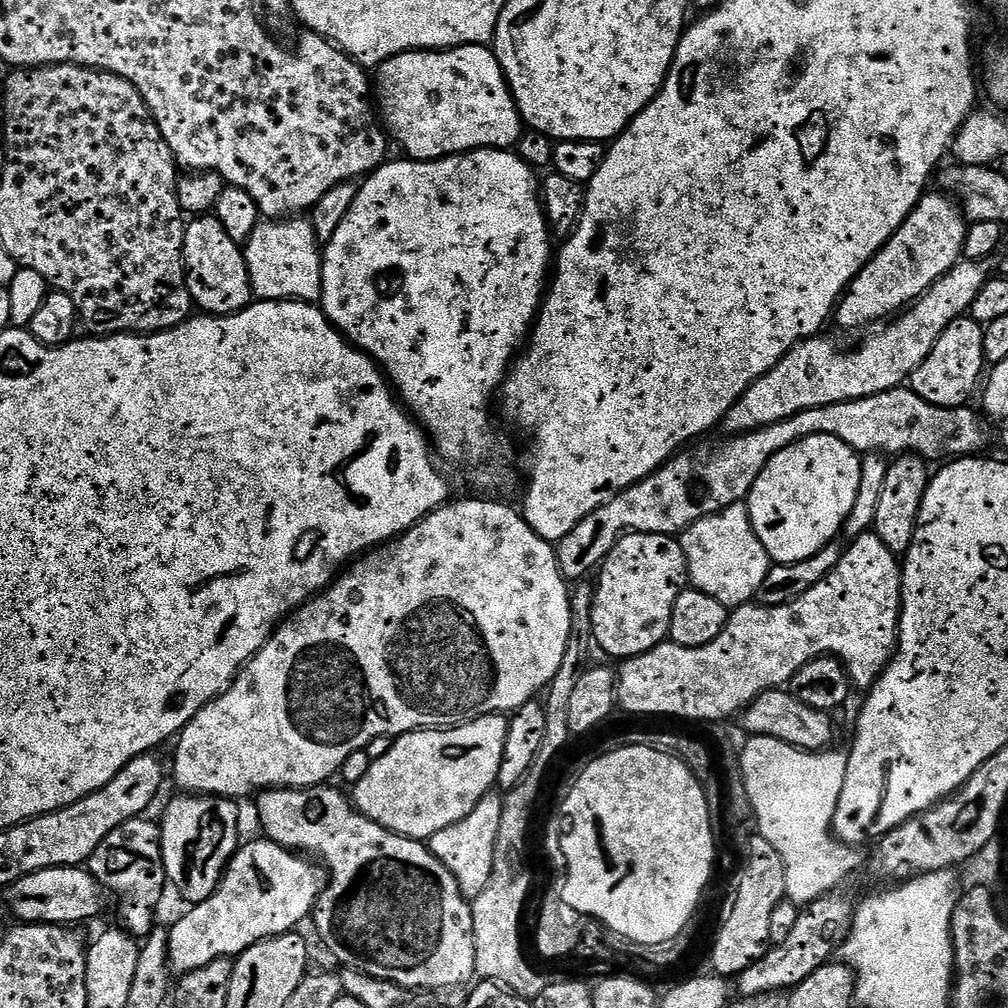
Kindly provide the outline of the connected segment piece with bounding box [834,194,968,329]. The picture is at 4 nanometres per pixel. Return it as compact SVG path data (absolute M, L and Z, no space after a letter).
M939 195L921 196L920 201L914 206L914 210L909 212L906 222L902 222L898 231L882 246L882 250L860 269L858 275L853 276L847 292L844 293L834 313L834 324L840 328L865 327L864 329L879 325L915 304L927 288L934 286L934 282L938 282L938 278L942 278L942 274L946 274L953 266L960 263L964 255L964 239L968 233L968 224L962 215L959 203L947 195Z

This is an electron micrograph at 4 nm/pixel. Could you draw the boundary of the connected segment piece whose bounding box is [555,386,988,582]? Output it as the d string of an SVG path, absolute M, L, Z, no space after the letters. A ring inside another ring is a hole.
M901 386L866 398L802 410L782 422L774 422L770 426L762 426L752 432L729 435L724 438L728 440L714 445L713 448L700 448L697 452L681 451L658 471L647 476L644 480L639 480L624 492L619 492L616 499L611 500L606 506L594 510L594 514L582 518L582 522L578 522L578 526L574 526L574 530L570 530L570 534L566 534L566 538L562 538L555 545L560 572L569 582L591 577L603 565L604 559L608 557L615 544L630 532L679 537L694 522L698 522L710 514L718 514L722 510L726 510L726 506L745 503L758 474L762 474L766 462L770 462L770 458L774 458L774 454L778 454L778 450L786 450L786 446L794 446L794 442L798 442L802 438L833 436L846 442L846 446L850 446L858 454L869 452L911 453L911 455L919 456L928 462L933 462L932 460L938 459L939 456L968 458L973 454L983 453L980 451L988 444L988 432L984 429L983 422L970 409L971 407L968 406L939 408L918 398L918 394L913 392L911 387Z

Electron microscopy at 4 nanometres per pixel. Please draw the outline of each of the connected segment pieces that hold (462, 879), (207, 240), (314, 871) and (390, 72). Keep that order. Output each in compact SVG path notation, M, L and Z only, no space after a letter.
M499 791L487 792L466 818L446 826L446 830L438 830L438 834L434 834L426 842L428 849L440 859L442 866L446 866L450 874L454 874L458 890L462 890L469 902L476 900L478 894L486 890L486 882L490 882L490 874L494 870L494 850L498 842L498 826L502 826L503 805L504 796Z
M205 214L193 219L184 230L184 273L193 305L201 313L232 316L253 303L254 293L246 266L244 248L222 230L215 215Z
M267 838L259 839L252 840L249 844L241 843L224 869L224 876L216 887L216 893L201 904L189 907L189 912L176 925L171 925L168 934L168 962L173 973L183 974L198 970L198 966L207 966L215 960L238 957L258 942L293 931L298 922L313 915L316 900L326 887L325 869L290 848L283 848Z
M463 44L447 50L417 50L391 56L375 69L374 92L380 95L378 112L391 139L395 143L397 140L413 160L442 160L461 152L475 152L477 148L508 150L520 138L522 121L516 99L508 88L508 79L504 77L495 51L483 44Z

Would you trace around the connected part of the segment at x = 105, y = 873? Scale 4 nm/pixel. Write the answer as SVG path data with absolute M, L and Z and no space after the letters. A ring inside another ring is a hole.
M137 818L118 826L118 830L110 830L106 838L94 850L90 861L90 870L96 875L96 880L109 893L116 895L120 903L120 920L124 931L134 938L145 938L151 934L156 920L156 907L164 896L164 884L166 888L166 877L164 875L164 856L160 852L160 824L149 818Z

